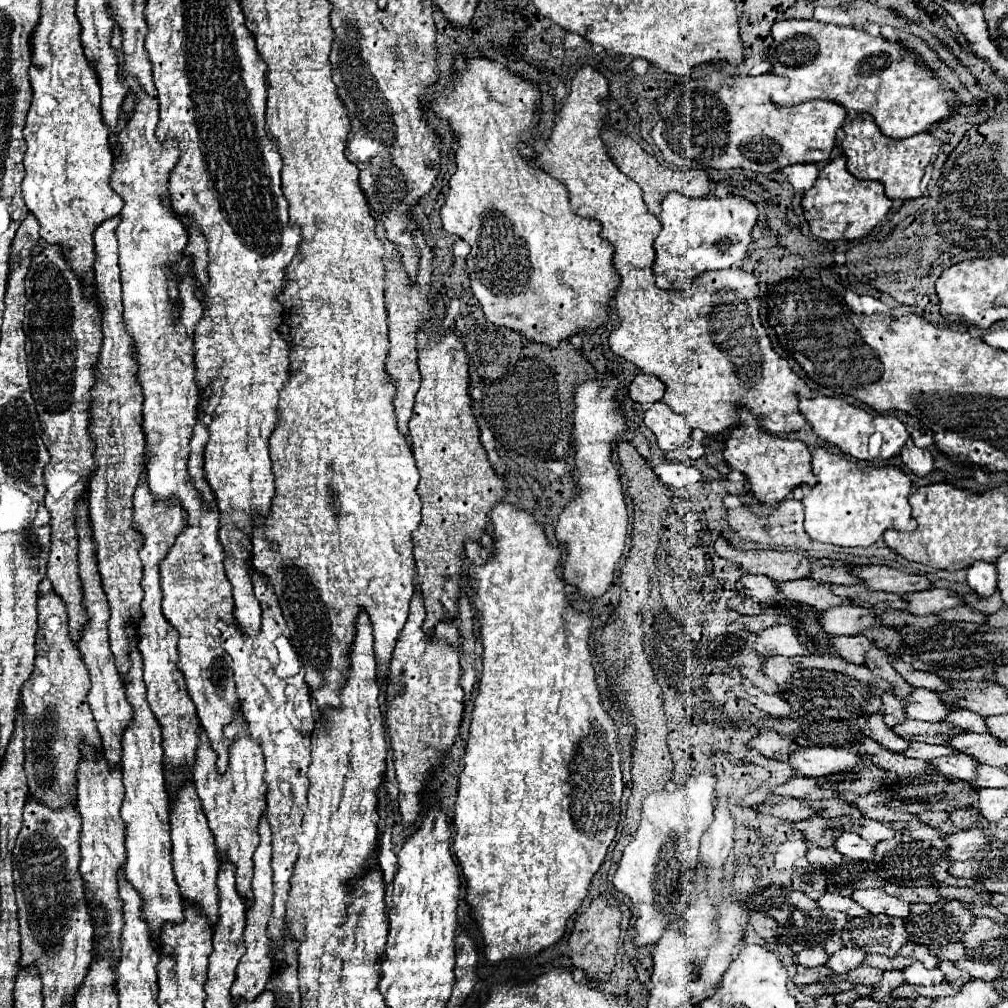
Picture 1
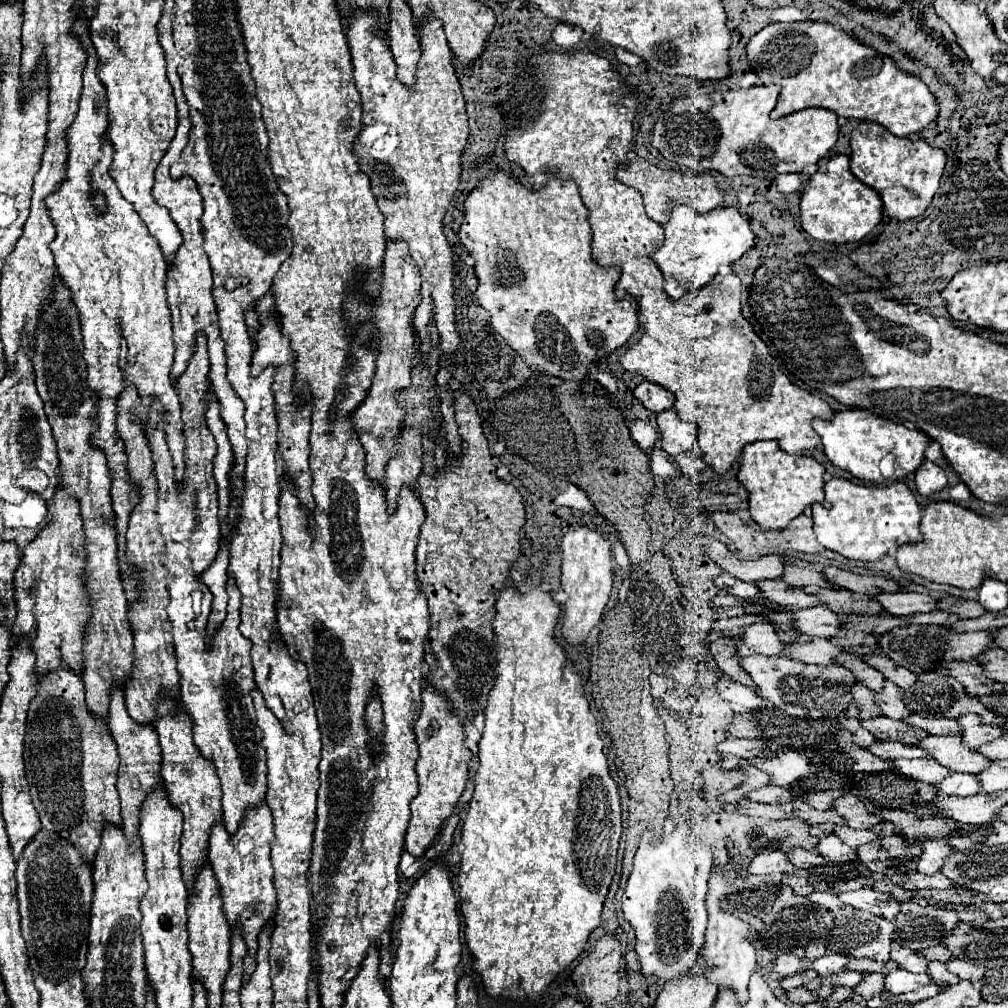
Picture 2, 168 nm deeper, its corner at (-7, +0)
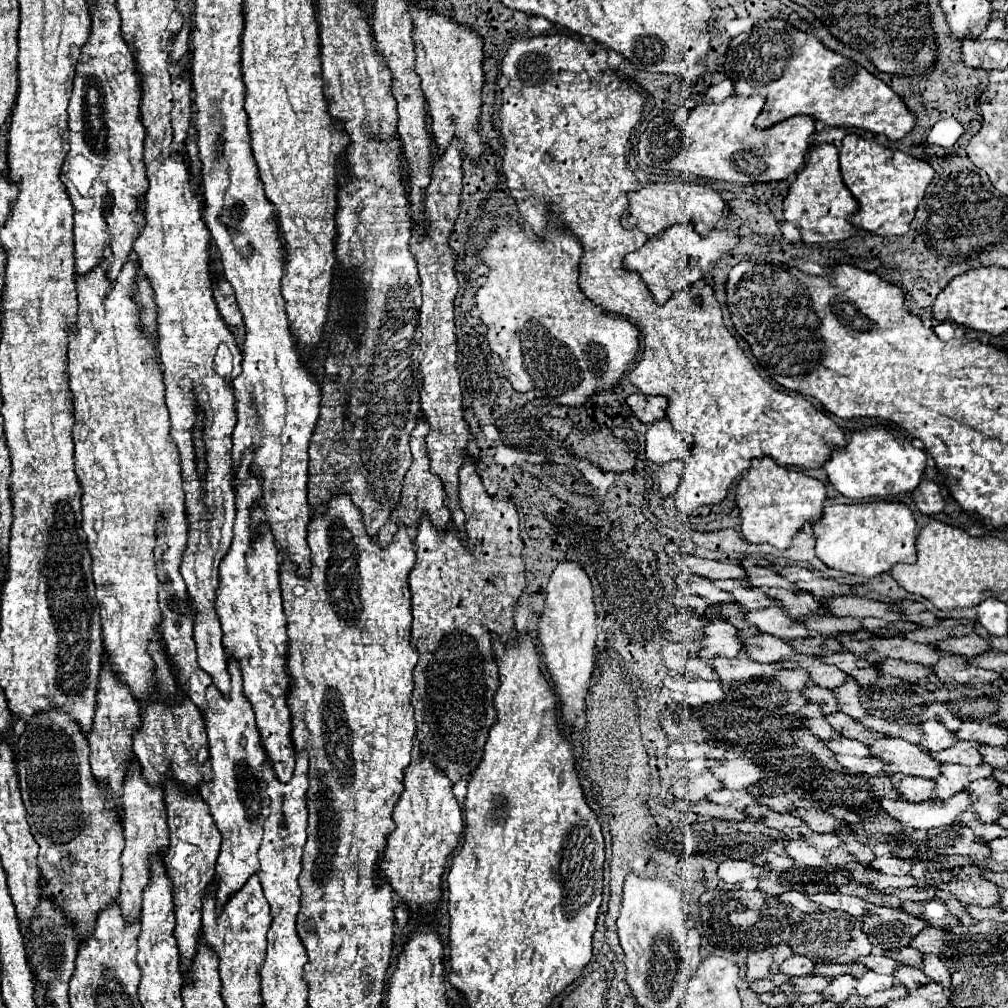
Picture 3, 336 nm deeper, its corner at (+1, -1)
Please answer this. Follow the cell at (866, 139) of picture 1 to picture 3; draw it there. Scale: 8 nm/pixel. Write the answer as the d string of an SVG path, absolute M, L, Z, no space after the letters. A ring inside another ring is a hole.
M849 134L843 138L839 166L845 186L859 204L857 212L849 218L853 226L877 236L903 236L909 232L917 204L921 202L925 188L933 178L933 168L925 160L917 160L899 150L889 150L875 140Z

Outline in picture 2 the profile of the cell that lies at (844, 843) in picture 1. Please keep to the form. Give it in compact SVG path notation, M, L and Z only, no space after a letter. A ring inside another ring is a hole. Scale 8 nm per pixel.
M837 835L823 837L819 841L817 849L823 857L827 857L829 861L835 861L835 863L845 863L845 861L855 861L857 859L857 849L843 843Z

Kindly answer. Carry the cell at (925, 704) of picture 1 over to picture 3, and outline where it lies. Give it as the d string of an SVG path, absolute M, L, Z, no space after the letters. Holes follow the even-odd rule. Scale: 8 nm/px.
M847 678L841 686L833 688L833 696L837 698L837 706L843 714L855 720L867 716L867 710L859 702L859 684L853 678Z

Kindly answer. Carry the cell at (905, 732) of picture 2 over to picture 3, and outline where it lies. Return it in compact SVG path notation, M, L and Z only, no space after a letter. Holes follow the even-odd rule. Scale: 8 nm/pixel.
M833 712L829 716L825 716L825 720L833 726L833 730L845 738L851 738L851 740L857 740L857 742L863 742L869 746L869 742L877 740L877 738L883 738L881 734L871 734L869 730L865 730L863 726L857 724L857 720L841 714L841 712Z

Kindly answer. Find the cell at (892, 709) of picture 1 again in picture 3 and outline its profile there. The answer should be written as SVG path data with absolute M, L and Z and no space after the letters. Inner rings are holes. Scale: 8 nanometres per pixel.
M805 686L803 692L807 694L807 700L813 702L813 704L819 704L821 712L823 714L831 714L831 712L837 712L837 702L835 702L835 696L831 694L831 690L827 688L821 688L821 686Z

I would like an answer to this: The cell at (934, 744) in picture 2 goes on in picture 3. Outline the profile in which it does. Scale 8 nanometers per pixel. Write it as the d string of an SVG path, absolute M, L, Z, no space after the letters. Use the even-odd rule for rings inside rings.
M879 738L871 746L871 756L883 762L887 776L905 774L919 778L935 778L939 774L939 762L931 758L929 752L921 752L917 744L901 738Z

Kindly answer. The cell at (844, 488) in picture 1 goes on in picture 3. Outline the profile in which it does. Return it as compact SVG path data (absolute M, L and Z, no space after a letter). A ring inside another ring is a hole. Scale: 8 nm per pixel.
M873 502L873 504L827 504L823 518L813 524L817 540L817 558L835 570L873 578L899 562L913 564L917 560L915 540L917 524L911 510L901 502Z

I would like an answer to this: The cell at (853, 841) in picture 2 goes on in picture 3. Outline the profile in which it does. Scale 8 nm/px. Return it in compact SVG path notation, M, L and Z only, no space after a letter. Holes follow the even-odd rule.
M799 826L799 834L803 836L803 840L807 840L819 852L827 852L827 850L831 850L835 846L841 846L841 840L835 834L817 834L817 832L811 832L805 826Z

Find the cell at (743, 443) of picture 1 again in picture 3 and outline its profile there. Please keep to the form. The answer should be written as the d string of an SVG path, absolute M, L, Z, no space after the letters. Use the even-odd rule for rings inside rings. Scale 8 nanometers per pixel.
M761 458L751 462L749 474L741 478L735 490L735 500L741 510L741 530L747 542L767 542L779 550L787 550L805 522L813 524L821 518L827 492L819 480L805 476L795 468L777 466L771 458Z

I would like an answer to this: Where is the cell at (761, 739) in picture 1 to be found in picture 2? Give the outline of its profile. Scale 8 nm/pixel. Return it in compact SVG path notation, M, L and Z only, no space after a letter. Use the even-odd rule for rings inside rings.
M727 739L717 747L717 751L723 755L737 755L743 759L759 757L759 753L763 753L765 749L767 749L765 739Z

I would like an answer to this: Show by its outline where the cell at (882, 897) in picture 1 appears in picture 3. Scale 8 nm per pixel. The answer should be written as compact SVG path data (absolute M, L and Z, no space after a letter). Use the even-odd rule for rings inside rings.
M841 896L841 910L845 910L851 916L863 916L865 900L861 900L857 896Z

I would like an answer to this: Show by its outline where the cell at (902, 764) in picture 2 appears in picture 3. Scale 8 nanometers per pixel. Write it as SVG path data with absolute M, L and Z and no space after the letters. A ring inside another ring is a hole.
M837 756L837 762L853 774L869 774L869 776L883 776L879 770L879 762L875 758L857 758L857 756Z

